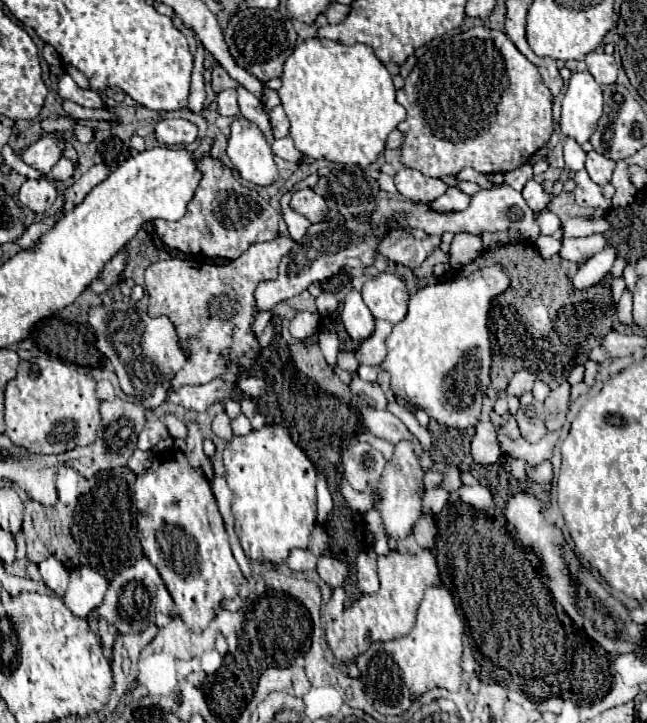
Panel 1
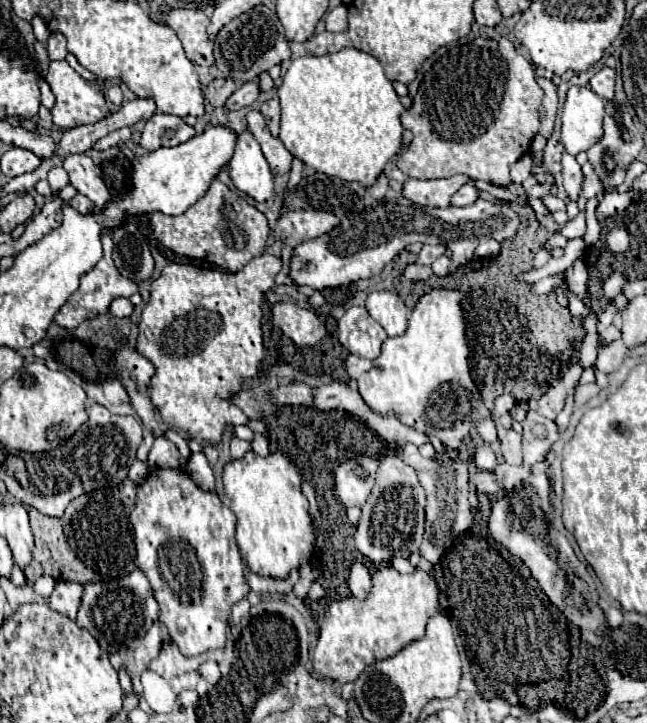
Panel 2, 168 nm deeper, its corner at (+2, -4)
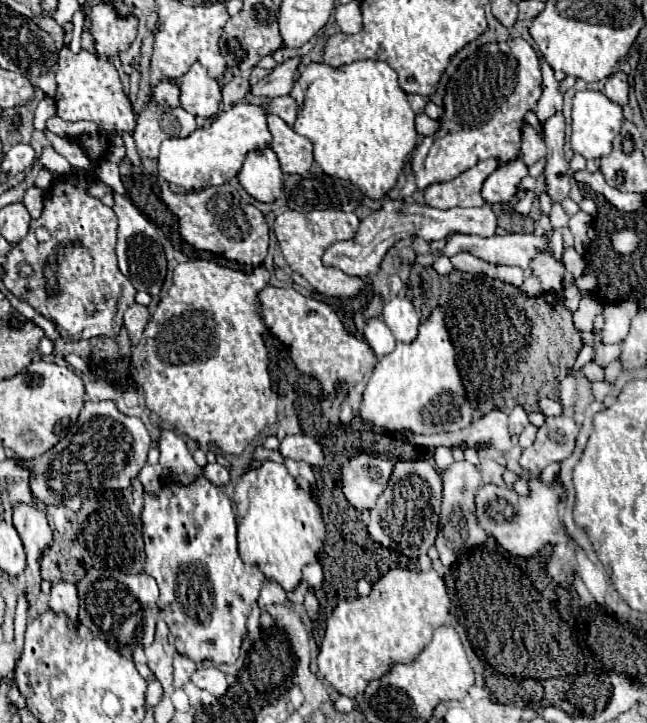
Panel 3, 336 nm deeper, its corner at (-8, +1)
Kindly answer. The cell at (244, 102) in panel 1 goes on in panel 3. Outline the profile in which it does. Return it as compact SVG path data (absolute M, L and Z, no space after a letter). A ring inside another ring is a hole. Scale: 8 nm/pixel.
M267 114L269 132L273 136L271 148L281 162L283 174L303 174L313 164L313 146L305 136L295 134L279 116Z

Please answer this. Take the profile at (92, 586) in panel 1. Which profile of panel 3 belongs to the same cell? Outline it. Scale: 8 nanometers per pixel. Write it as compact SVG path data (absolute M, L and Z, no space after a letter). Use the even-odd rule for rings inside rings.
M57 582L57 584L53 584L49 608L53 612L65 612L67 616L71 616L75 620L77 610L79 610L77 586L73 582Z

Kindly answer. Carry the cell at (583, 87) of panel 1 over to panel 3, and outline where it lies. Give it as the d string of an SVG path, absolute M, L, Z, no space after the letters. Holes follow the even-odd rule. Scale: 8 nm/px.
M581 90L573 98L573 134L571 134L571 148L575 154L581 154L583 158L601 158L611 152L611 142L619 134L623 122L621 106L609 100L603 92L595 90Z

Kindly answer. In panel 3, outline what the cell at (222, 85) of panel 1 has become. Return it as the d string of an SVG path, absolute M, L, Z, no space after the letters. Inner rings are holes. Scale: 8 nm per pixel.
M233 76L233 80L229 84L223 86L223 104L225 106L231 106L231 104L237 104L245 98L245 94L249 92L249 80L245 80L243 76Z

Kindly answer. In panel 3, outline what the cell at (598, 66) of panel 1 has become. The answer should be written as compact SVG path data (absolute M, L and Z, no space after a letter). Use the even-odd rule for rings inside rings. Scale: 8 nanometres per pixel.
M615 72L605 80L605 88L603 88L605 96L611 98L617 104L625 104L627 102L627 92L629 92L629 84L627 84L627 74L625 72Z

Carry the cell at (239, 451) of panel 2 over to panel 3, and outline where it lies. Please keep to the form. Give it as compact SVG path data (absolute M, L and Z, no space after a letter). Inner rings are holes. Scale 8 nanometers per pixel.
M257 446L251 454L251 460L273 460L273 462L283 462L283 456L279 454L279 450L267 450L263 446Z

